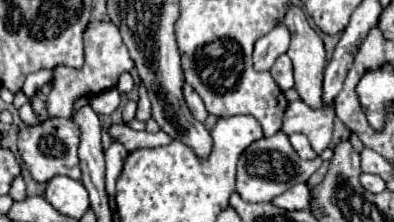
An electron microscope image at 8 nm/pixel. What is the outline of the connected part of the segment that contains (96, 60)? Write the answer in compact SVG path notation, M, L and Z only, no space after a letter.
M91 21L85 31L83 31L83 41L85 41L85 63L81 69L75 67L55 67L53 69L53 89L49 97L43 97L41 93L37 99L33 99L33 109L39 115L39 121L43 123L45 119L51 117L71 117L71 109L77 97L95 97L107 89L113 89L117 85L117 79L121 73L127 73L133 69L133 59L123 43L123 37L119 29L111 21Z

